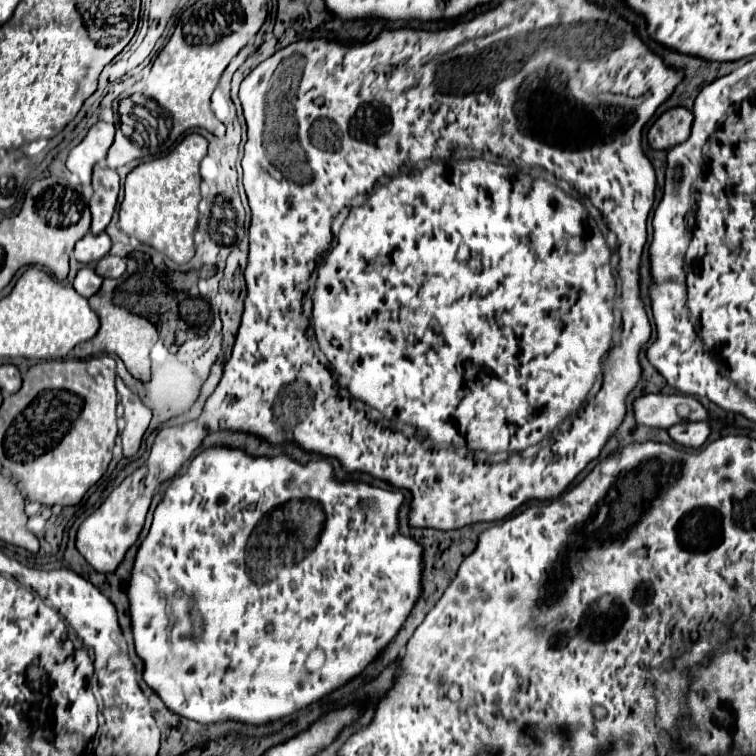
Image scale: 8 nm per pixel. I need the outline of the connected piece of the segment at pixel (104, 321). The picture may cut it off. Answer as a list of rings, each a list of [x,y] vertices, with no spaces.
[[[129,258],[126,272],[124,276],[120,278],[120,281],[104,280],[102,288],[90,298],[90,306],[92,306],[92,310],[94,310],[94,312],[98,314],[98,318],[100,318],[100,330],[98,330],[98,334],[96,334],[92,340],[88,340],[88,342],[84,342],[84,344],[78,344],[78,346],[74,348],[74,356],[76,356],[76,358],[88,358],[88,356],[94,356],[94,354],[118,354],[118,356],[122,358],[122,362],[126,364],[128,372],[130,372],[134,378],[146,382],[146,380],[150,380],[150,350],[152,350],[152,346],[154,346],[156,340],[158,340],[156,326],[154,326],[152,322],[148,322],[146,318],[142,318],[142,316],[130,314],[128,310],[124,310],[124,308],[120,308],[120,306],[114,306],[114,302],[112,302],[112,292],[114,292],[120,283],[126,280],[135,269],[135,260]]]

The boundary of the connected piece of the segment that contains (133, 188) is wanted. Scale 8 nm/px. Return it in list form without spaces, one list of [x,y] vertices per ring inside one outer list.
[[[188,134],[168,156],[153,158],[136,166],[124,182],[124,202],[120,204],[120,228],[142,244],[166,254],[176,264],[186,264],[194,256],[194,230],[198,226],[200,202],[200,160],[208,152],[208,140]]]

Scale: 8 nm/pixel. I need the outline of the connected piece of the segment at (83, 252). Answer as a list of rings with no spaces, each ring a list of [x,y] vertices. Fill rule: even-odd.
[[[106,232],[94,236],[94,234],[86,234],[82,240],[76,242],[76,248],[74,248],[74,258],[78,262],[84,262],[84,264],[92,264],[92,262],[98,262],[100,258],[104,258],[108,252],[110,252],[110,236]]]

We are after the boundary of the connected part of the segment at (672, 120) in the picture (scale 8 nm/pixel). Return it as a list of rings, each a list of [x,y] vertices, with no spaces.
[[[672,108],[664,112],[648,130],[648,144],[652,150],[670,150],[682,144],[692,126],[692,112],[686,108]]]

